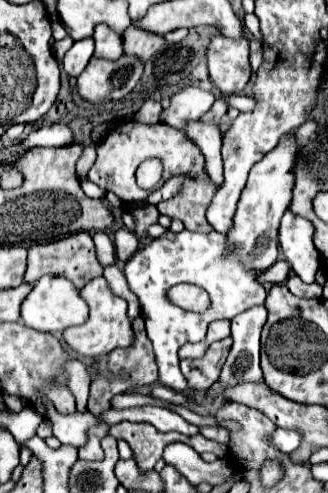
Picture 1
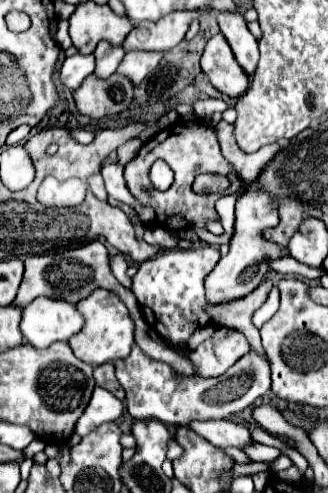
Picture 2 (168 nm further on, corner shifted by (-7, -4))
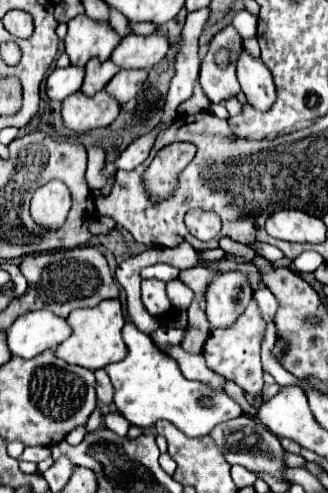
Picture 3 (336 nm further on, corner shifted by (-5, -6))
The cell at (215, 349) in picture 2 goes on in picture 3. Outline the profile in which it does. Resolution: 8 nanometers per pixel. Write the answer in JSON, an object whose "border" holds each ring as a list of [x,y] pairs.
{"border":[[[252,298],[250,306],[246,308],[246,312],[242,314],[242,318],[238,318],[238,322],[234,322],[234,326],[230,330],[218,330],[218,334],[212,334],[206,344],[204,344],[204,358],[206,364],[222,374],[226,380],[236,382],[242,390],[246,390],[252,396],[260,396],[262,392],[262,362],[260,362],[260,346],[262,346],[262,338],[266,332],[266,322],[260,316],[258,304]]]}

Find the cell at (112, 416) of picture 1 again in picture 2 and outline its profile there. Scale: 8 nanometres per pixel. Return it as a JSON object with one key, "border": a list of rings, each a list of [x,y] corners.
{"border":[[[194,420],[186,424],[186,428],[194,430],[198,436],[202,436],[204,440],[208,440],[212,446],[218,446],[218,448],[224,448],[224,446],[244,448],[246,444],[252,442],[250,432],[244,426],[238,426],[226,420],[206,420],[206,422]]]}

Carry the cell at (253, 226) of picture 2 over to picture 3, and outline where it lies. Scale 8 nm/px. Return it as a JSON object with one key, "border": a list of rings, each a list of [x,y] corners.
{"border":[[[222,274],[206,294],[206,318],[210,322],[210,332],[218,328],[230,328],[236,318],[246,310],[250,296],[252,288],[244,274]]]}

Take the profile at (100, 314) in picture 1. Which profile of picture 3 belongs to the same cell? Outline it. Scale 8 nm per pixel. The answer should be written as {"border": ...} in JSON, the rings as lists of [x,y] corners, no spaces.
{"border":[[[104,300],[94,308],[82,308],[82,310],[74,310],[66,322],[72,328],[72,334],[66,342],[62,342],[62,346],[58,346],[54,350],[56,358],[68,362],[68,364],[76,364],[82,368],[90,368],[90,370],[98,370],[104,368],[112,362],[118,362],[126,356],[126,346],[122,342],[122,326],[124,326],[124,314],[120,308],[118,300]]]}

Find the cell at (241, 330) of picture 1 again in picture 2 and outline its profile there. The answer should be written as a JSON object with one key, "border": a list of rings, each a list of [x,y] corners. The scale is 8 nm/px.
{"border":[[[132,346],[130,356],[116,360],[114,366],[116,378],[126,390],[126,410],[132,414],[132,418],[156,418],[170,426],[238,414],[270,390],[268,362],[254,348],[250,348],[250,352],[244,354],[234,366],[230,366],[224,376],[212,380],[196,380],[196,376],[184,376],[184,384],[180,384],[180,380],[172,380],[172,368],[168,364],[148,358],[138,346]]]}

